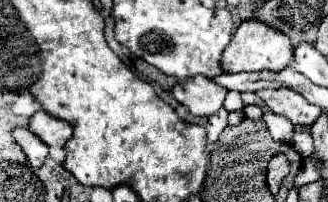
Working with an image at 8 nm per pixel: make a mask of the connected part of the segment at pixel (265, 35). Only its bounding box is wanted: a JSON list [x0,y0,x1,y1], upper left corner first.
[221,20,293,72]

